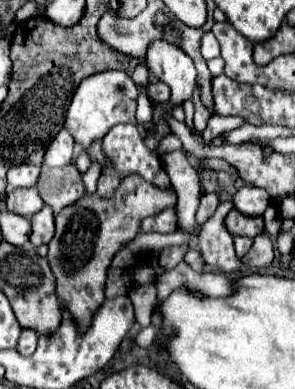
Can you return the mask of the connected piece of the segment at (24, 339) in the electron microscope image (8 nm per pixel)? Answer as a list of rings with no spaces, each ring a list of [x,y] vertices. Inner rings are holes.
[[[25,329],[25,331],[21,333],[21,337],[19,337],[17,351],[19,351],[21,355],[33,355],[33,353],[35,353],[35,347],[37,347],[37,333]]]

